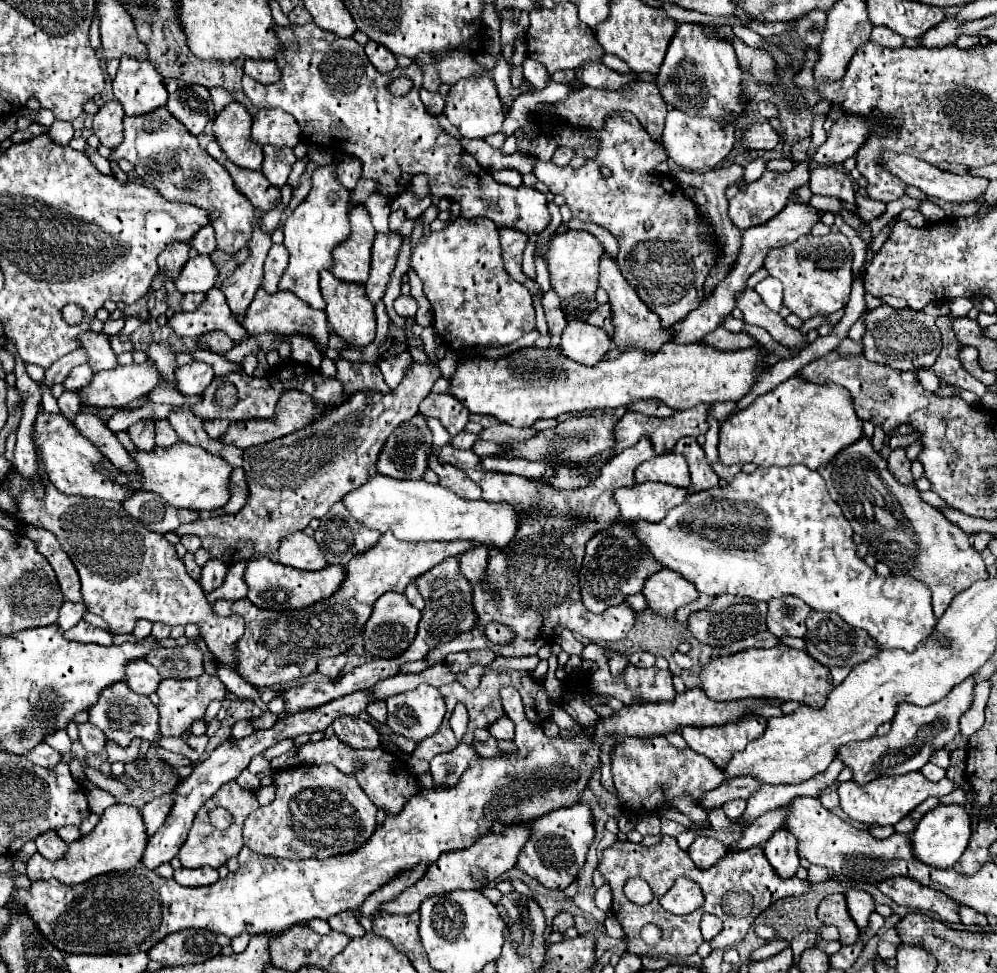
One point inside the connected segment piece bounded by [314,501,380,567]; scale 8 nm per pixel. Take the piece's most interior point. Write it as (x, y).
(340, 536)

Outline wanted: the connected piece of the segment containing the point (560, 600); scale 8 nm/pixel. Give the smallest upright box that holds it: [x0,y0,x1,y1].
[426,517,636,665]

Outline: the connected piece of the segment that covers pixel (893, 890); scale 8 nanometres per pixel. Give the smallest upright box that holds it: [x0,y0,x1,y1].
[878,877,960,923]

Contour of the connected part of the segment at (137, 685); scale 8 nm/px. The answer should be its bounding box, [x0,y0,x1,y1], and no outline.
[126,661,162,695]

